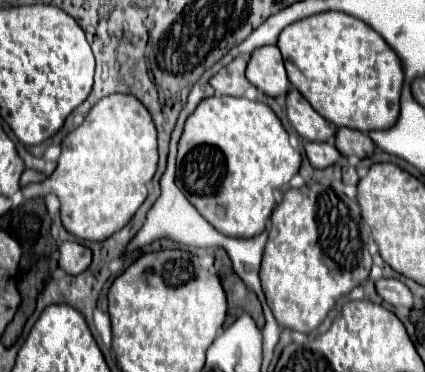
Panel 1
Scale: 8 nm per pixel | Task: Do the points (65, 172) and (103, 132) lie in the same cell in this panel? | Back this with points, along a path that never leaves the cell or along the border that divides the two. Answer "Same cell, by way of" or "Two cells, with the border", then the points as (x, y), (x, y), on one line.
Same cell, by way of (87, 154)

